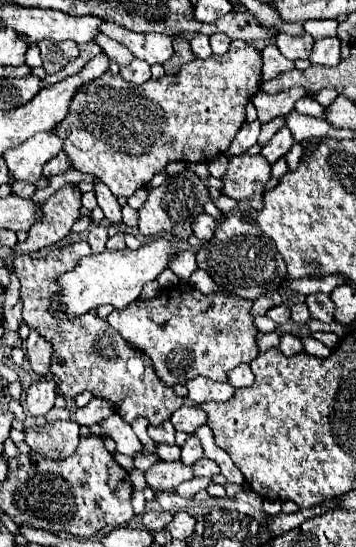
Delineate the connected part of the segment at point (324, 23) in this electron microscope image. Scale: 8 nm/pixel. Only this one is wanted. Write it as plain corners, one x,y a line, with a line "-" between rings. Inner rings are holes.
308,20
308,22
304,22
304,28
314,40
318,40
318,38
326,38
326,36
336,36
338,22
336,20

